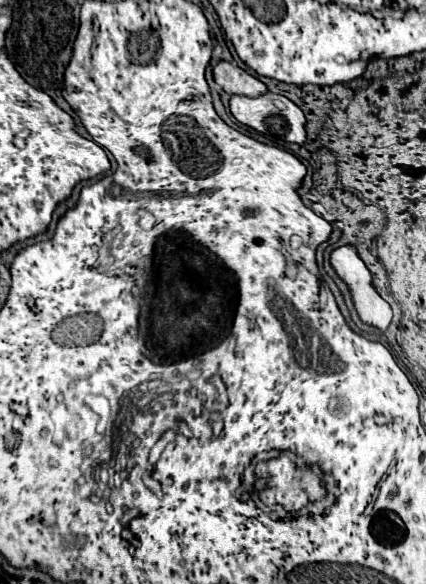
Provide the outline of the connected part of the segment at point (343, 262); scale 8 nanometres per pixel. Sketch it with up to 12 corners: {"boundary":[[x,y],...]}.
{"boundary":[[356,246],[334,248],[330,264],[346,282],[360,320],[378,330],[392,306],[374,288]]}

